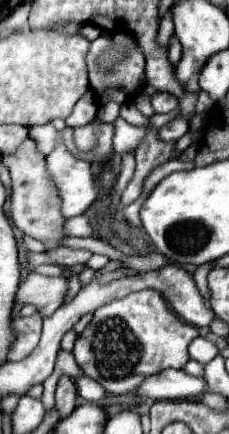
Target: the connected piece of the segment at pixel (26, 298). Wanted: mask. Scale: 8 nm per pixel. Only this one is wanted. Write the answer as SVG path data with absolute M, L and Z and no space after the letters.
M30 272L16 292L16 304L32 304L36 306L40 316L52 316L54 310L62 306L66 290L68 290L66 278L62 276L48 278Z

